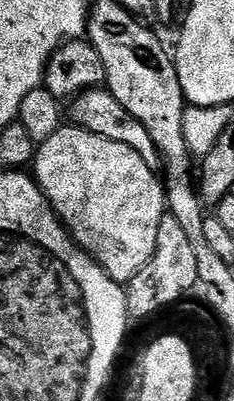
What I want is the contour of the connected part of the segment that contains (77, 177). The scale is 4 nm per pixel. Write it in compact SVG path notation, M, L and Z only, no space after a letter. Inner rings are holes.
M60 126L53 138L38 145L33 175L67 233L102 266L109 278L126 286L137 270L153 258L157 250L157 226L161 226L161 218L168 215L167 194L156 169L150 168L137 150L129 150L129 146L109 142L109 138L101 138L97 134L89 134L83 128Z

